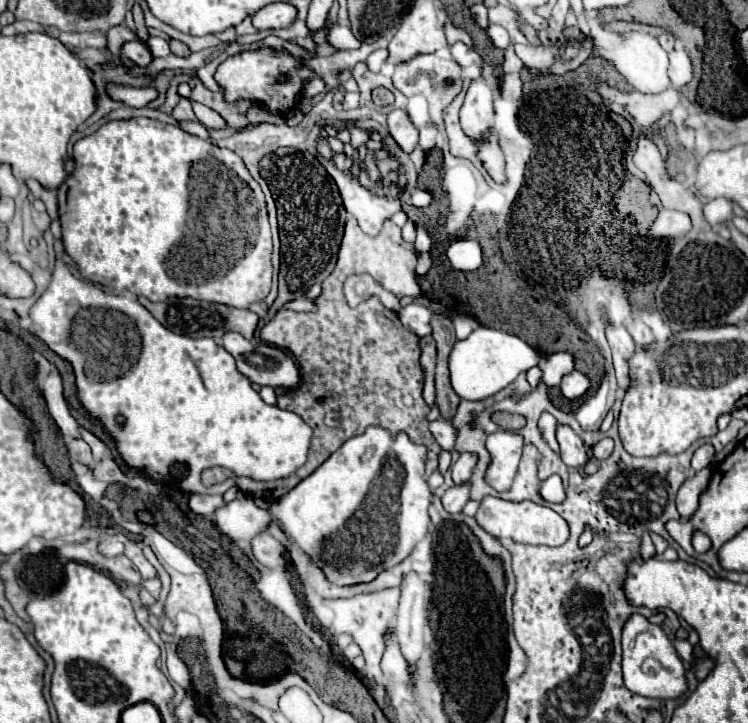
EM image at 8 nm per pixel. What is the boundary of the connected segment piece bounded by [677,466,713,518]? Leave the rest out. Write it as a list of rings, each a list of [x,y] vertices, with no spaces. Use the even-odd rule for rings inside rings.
[[[707,466],[701,472],[697,472],[695,476],[687,478],[687,482],[683,482],[683,486],[679,488],[679,492],[677,492],[677,510],[683,518],[689,518],[697,510],[699,496],[705,490],[705,486],[709,484],[711,472],[713,472],[713,466]]]

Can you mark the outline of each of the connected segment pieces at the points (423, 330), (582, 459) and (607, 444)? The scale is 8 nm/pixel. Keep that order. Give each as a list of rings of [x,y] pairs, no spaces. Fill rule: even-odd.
[[[411,302],[409,306],[401,308],[399,312],[399,318],[403,322],[403,326],[407,330],[411,330],[413,334],[417,334],[419,338],[427,336],[433,332],[431,328],[431,318],[433,318],[433,310],[427,308],[427,306],[421,306],[417,302]]]
[[[559,424],[557,442],[559,442],[559,450],[561,450],[561,460],[567,466],[575,466],[575,468],[585,466],[585,462],[589,460],[587,452],[585,452],[585,446],[583,446],[581,438],[569,426]]]
[[[601,438],[601,440],[593,446],[593,454],[595,454],[597,460],[607,458],[607,456],[611,454],[611,450],[613,450],[613,440],[611,440],[611,438]]]

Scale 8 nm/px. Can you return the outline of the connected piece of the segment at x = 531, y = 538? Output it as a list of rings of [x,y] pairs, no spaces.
[[[485,496],[481,500],[481,506],[475,514],[477,524],[491,536],[495,538],[509,538],[519,544],[545,544],[545,546],[561,546],[569,538],[569,526],[567,522],[553,512],[547,506],[535,504],[535,502],[507,502],[501,498]]]

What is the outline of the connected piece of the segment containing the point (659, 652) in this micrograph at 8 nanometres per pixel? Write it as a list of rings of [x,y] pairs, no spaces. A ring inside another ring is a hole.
[[[633,614],[625,628],[623,628],[623,680],[625,686],[639,694],[639,696],[647,696],[647,698],[657,698],[657,700],[669,700],[669,698],[679,698],[685,690],[687,690],[687,678],[685,678],[685,666],[681,656],[677,654],[673,642],[667,638],[667,634],[663,632],[661,626],[651,624],[645,616],[641,614]],[[647,658],[653,658],[659,662],[659,670],[657,672],[643,672],[643,662]]]

